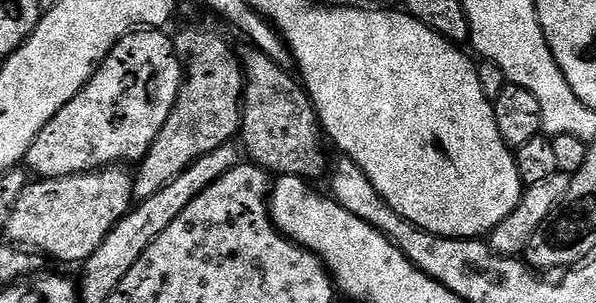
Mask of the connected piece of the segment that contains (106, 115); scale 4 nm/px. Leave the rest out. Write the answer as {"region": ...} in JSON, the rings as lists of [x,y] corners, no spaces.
{"region":[[[142,27],[122,37],[120,41],[115,43],[115,47],[109,52],[107,59],[97,68],[96,75],[79,91],[79,95],[75,95],[75,99],[71,99],[71,103],[62,107],[51,119],[51,123],[47,123],[47,127],[43,127],[43,131],[39,131],[35,143],[31,143],[29,154],[26,155],[24,160],[28,172],[30,174],[37,173],[33,175],[41,179],[46,177],[70,177],[76,173],[92,173],[118,163],[129,163],[125,161],[140,162],[141,158],[147,155],[151,143],[155,143],[155,135],[159,135],[159,131],[163,131],[163,123],[167,123],[167,115],[171,115],[171,111],[175,107],[175,99],[181,90],[182,80],[183,61],[177,55],[177,46],[172,36],[168,37],[165,31],[157,27]]]}

